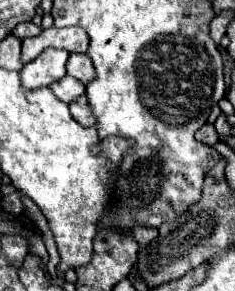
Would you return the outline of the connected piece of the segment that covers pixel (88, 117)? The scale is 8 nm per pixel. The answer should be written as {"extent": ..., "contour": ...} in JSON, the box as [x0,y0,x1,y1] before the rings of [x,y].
{"extent":[69,96,95,126],"contour":[[[79,96],[77,100],[73,100],[69,104],[71,108],[71,116],[81,124],[81,126],[93,126],[95,120],[93,120],[93,114],[89,110],[89,104],[87,104],[87,96]]]}

